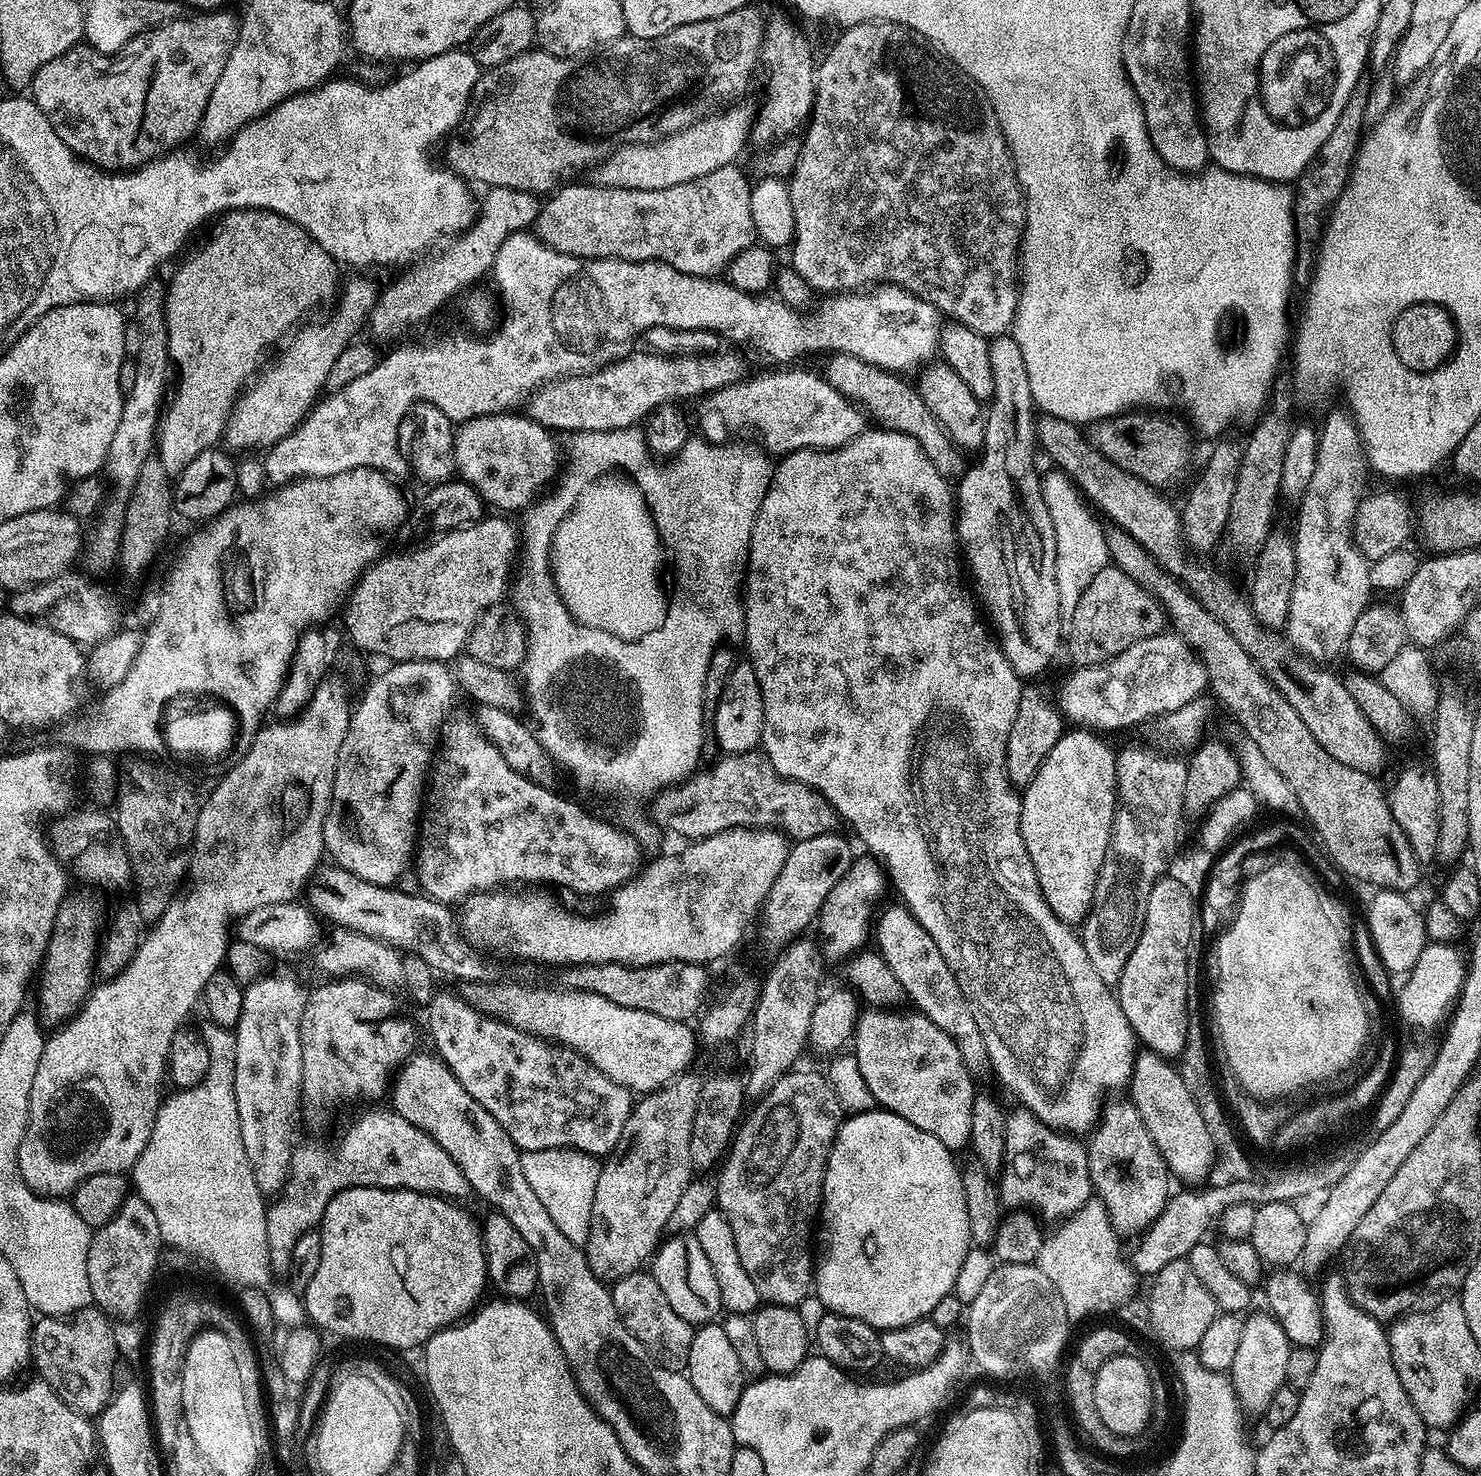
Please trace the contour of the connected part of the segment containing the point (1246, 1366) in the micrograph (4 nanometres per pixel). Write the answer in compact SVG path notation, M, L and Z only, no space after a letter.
M1264 1310L1255 1312L1243 1317L1242 1339L1238 1341L1238 1351L1234 1354L1230 1379L1241 1405L1249 1413L1262 1414L1270 1398L1274 1398L1274 1393L1286 1383L1286 1366L1294 1346L1275 1316Z

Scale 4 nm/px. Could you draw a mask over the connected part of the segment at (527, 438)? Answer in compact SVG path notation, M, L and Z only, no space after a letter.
M515 411L495 412L489 416L465 420L455 429L452 442L456 472L459 479L476 488L485 505L492 507L493 504L496 507L493 509L504 514L512 514L508 512L518 508L527 509L553 479L552 467L556 464L555 438L538 421Z

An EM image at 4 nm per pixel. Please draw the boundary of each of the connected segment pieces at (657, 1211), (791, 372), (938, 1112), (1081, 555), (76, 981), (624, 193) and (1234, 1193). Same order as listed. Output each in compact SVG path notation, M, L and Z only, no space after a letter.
M685 1070L656 1091L641 1095L620 1141L603 1161L598 1186L594 1186L586 1255L594 1274L605 1282L641 1271L649 1263L661 1243L660 1231L665 1231L678 1198L682 1198L682 1190L693 1179L690 1130L701 1083L699 1075Z
M796 366L785 367L788 368L785 372L749 375L736 384L708 393L697 403L699 435L709 444L723 444L739 437L736 436L739 432L756 432L755 439L765 452L787 454L799 448L840 448L865 431L866 413L860 405L830 386L823 375L792 367Z
M868 1006L857 1015L856 1026L850 1037L850 1048L858 1062L858 1070L862 1070L862 1078L866 1078L866 1086L870 1086L873 1101L881 1109L897 1112L914 1126L934 1134L944 1145L953 1150L965 1147L970 1138L970 1106L977 1091L972 1088L973 1073L962 1062L962 1054L958 1054L958 1046L928 1016L917 1010L899 1012L896 1006Z
M1051 471L1041 477L1040 488L1056 538L1055 580L1058 589L1059 618L1063 627L1068 627L1073 620L1074 609L1078 606L1082 592L1086 590L1094 575L1109 565L1105 540L1107 533L1103 523L1089 508L1072 480L1062 471Z
M76 892L65 896L52 927L52 937L38 972L40 978L40 1008L38 1016L45 1025L59 1026L72 1019L88 999L94 987L96 950L100 947L102 920L100 904L88 892Z
M727 164L712 171L711 174L706 174L703 178L694 178L694 182L682 182L682 186L666 186L666 190L626 190L625 188L602 188L595 182L589 182L589 184L568 182L557 188L541 203L540 213L534 225L534 234L546 246L550 246L562 254L570 254L583 260L639 260L641 262L655 260L674 266L674 270L678 270L682 274L716 278L727 269L728 264L735 256L742 254L742 250L753 247L754 241L757 239L754 218L750 218L750 194L753 185L748 184L747 178L738 169L736 164Z
M1244 1178L1225 1186L1206 1186L1204 1190L1173 1193L1159 1215L1139 1235L1139 1242L1132 1252L1130 1264L1139 1275L1153 1276L1167 1263L1185 1259L1194 1245L1203 1241L1203 1236L1213 1222L1230 1206L1251 1203L1256 1199L1254 1179Z

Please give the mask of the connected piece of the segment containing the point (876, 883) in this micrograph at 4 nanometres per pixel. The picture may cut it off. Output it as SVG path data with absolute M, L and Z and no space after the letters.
M864 854L861 860L853 859L848 867L843 869L842 875L828 892L824 903L820 905L818 921L820 932L828 939L828 956L832 960L847 957L849 954L865 947L864 939L869 939L870 925L874 920L872 907L876 899L886 888L886 873L880 867L879 860Z

